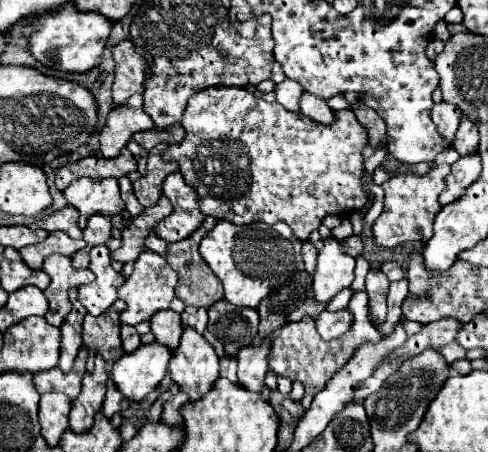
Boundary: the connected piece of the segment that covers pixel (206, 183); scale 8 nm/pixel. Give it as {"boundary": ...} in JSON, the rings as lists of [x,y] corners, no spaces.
{"boundary":[[[220,85],[190,97],[182,127],[186,131],[184,141],[168,145],[162,155],[166,161],[178,161],[180,173],[190,187],[202,187],[200,209],[204,215],[228,219],[234,225],[250,225],[256,221],[274,225],[284,221],[300,241],[308,241],[308,235],[320,227],[326,215],[334,213],[346,217],[368,203],[368,195],[360,185],[364,171],[360,151],[368,141],[368,133],[350,109],[338,111],[338,121],[334,125],[318,125],[302,113],[282,109],[278,101],[268,103],[248,89]]]}

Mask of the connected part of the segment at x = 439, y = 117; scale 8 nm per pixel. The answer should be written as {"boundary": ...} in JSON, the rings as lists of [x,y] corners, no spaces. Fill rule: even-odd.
{"boundary":[[[446,101],[434,103],[431,111],[431,118],[432,121],[434,121],[434,125],[438,127],[438,131],[440,131],[448,141],[452,141],[452,137],[454,137],[454,133],[456,133],[456,129],[458,129],[460,115],[462,115],[462,111],[460,111],[454,103],[446,103]]]}

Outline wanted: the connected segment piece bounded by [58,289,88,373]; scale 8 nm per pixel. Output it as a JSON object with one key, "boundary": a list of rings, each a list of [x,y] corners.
{"boundary":[[[70,289],[70,303],[72,303],[72,313],[66,317],[64,325],[60,327],[62,331],[62,347],[60,347],[60,363],[58,367],[68,373],[74,365],[74,359],[84,345],[82,341],[82,321],[88,315],[86,307],[78,301],[78,291]]]}

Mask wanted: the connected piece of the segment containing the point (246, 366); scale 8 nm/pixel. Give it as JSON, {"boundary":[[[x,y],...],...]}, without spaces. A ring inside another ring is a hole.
{"boundary":[[[272,337],[254,341],[254,345],[242,349],[238,353],[238,383],[254,393],[264,391],[264,375],[268,371],[268,351],[272,345]]]}

